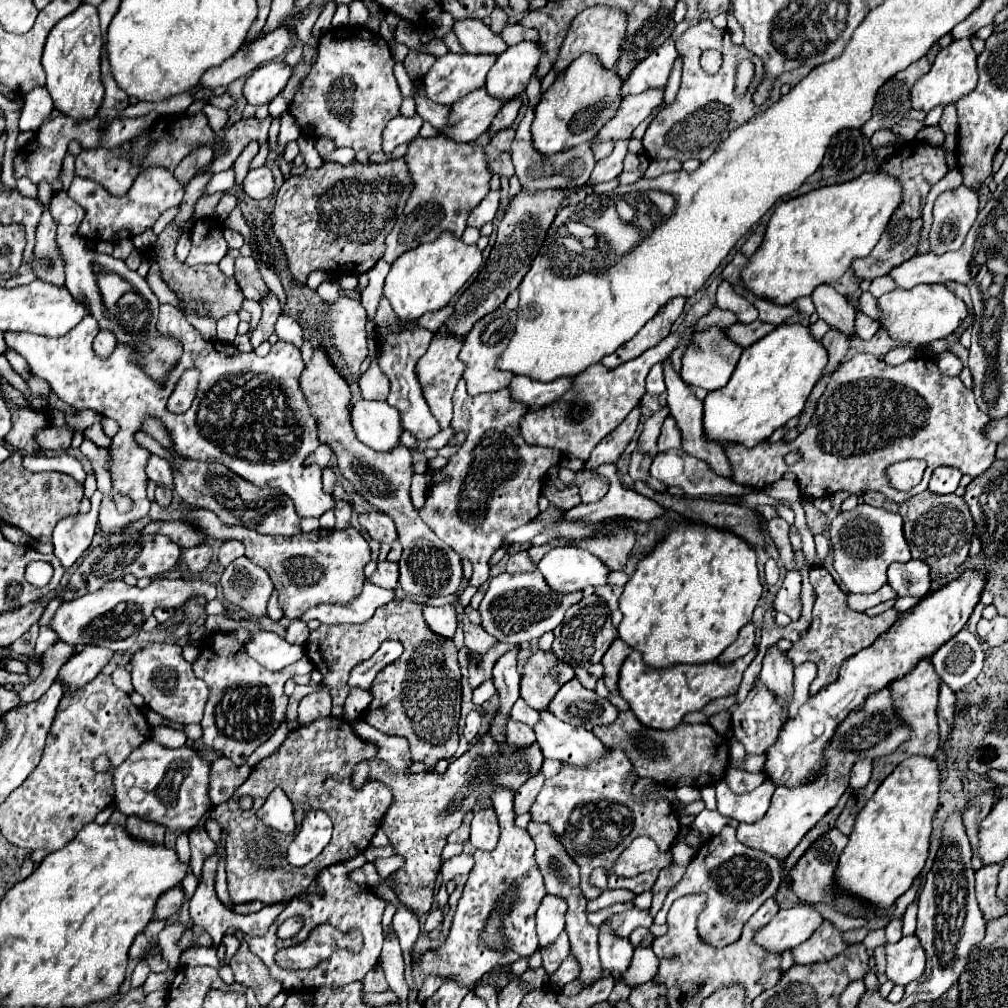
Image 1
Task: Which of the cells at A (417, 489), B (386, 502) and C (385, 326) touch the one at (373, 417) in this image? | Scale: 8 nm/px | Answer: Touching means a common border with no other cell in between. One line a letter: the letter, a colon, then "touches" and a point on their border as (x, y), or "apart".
A: apart
B: touches (375, 449)
C: touches (398, 413)

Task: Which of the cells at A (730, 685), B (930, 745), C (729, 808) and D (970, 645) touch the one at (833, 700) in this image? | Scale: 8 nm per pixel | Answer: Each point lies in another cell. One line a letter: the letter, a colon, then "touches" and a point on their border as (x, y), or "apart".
A: apart
B: touches (910, 670)
C: touches (771, 780)
D: touches (947, 641)

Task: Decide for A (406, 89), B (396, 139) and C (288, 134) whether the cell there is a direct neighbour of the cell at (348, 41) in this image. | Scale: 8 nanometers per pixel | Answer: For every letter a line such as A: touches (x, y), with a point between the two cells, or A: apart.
A: touches (397, 82)
B: touches (383, 129)
C: touches (296, 121)

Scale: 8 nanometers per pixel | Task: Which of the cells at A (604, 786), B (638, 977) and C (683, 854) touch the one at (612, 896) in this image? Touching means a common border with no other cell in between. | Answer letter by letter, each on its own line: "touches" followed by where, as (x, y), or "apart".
A: touches (622, 888)
B: apart
C: apart

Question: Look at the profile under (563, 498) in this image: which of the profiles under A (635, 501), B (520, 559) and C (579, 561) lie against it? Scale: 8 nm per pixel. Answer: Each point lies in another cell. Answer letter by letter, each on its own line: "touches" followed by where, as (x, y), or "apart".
A: touches (574, 506)
B: apart
C: apart

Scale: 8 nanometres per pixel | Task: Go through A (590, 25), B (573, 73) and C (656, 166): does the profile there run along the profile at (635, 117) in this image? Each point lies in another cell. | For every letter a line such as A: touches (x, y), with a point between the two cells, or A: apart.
A: apart
B: touches (611, 119)
C: apart

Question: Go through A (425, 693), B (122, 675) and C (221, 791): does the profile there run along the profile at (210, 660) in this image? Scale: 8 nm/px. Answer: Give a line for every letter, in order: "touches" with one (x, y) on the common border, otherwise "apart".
A: touches (310, 660)
B: apart
C: touches (233, 761)

